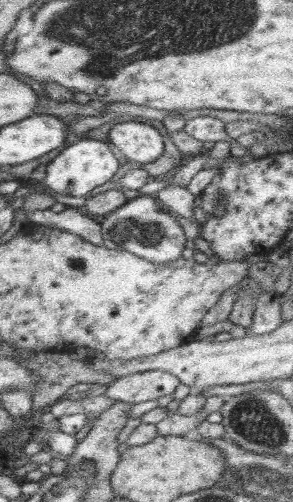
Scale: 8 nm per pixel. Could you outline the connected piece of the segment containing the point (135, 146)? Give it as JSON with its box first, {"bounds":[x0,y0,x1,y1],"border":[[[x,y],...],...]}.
{"bounds":[106,120,164,163],"border":[[[139,120],[115,124],[106,135],[128,161],[151,163],[164,152],[164,136]]]}

